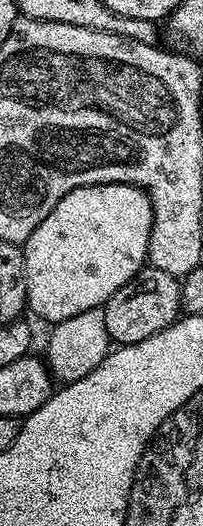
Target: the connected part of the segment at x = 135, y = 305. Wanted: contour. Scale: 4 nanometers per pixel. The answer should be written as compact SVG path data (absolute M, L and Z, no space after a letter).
M146 267L138 271L130 281L123 283L123 287L119 287L115 295L111 295L111 299L105 302L103 308L110 342L118 346L134 345L163 331L178 320L183 309L181 281L167 275L167 271Z

